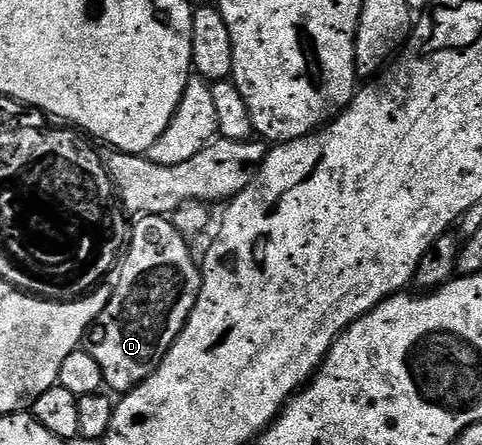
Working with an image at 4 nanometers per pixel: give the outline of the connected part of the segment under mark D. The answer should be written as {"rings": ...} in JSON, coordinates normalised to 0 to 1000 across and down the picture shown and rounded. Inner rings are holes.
{"rings":[[[297,483],[282,499],[278,510],[274,503],[272,526],[263,537],[266,562],[257,566],[247,591],[251,620],[245,622],[234,656],[224,656],[218,692],[185,737],[180,755],[180,789],[212,829],[216,867],[228,881],[243,879],[241,883],[280,874],[297,854],[313,847],[313,838],[334,818],[338,802],[382,739],[417,656],[417,604],[411,584],[400,584],[400,564],[392,557],[394,539],[376,526],[365,499],[340,483]]]}

